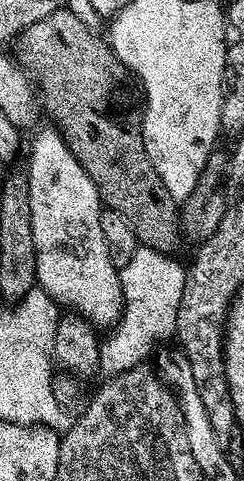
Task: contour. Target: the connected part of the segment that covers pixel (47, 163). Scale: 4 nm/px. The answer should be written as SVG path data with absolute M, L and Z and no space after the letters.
M56 129L38 130L33 152L29 155L29 192L31 193L31 233L35 233L37 254L37 282L40 290L48 295L54 304L62 303L65 309L72 309L94 328L112 328L120 320L127 295L121 292L119 268L107 253L107 241L103 241L101 212L103 204L91 177L75 161L67 149L63 137Z

